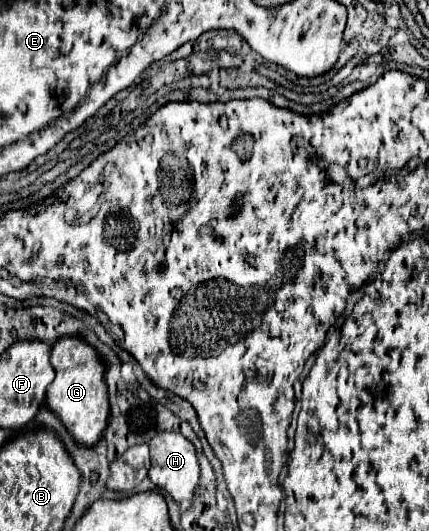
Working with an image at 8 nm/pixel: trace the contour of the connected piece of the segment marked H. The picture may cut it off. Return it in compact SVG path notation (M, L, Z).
M163 431L161 435L155 435L149 441L149 447L151 447L149 479L155 485L161 485L177 503L191 501L201 479L201 467L197 461L195 445L189 439L185 439L179 431Z

